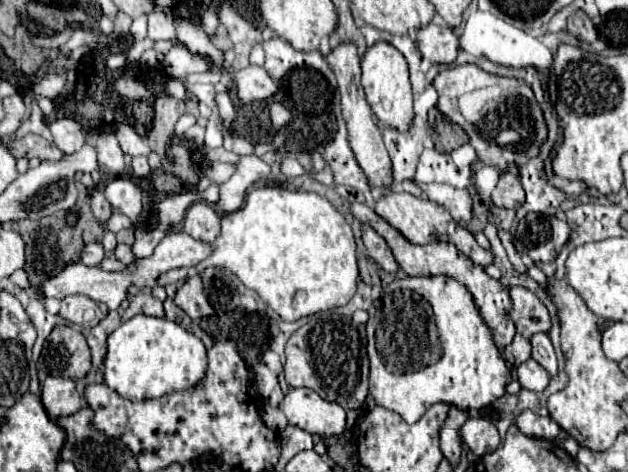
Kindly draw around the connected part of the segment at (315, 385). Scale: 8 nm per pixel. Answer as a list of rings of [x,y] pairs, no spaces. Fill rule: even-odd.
[[[319,312],[309,316],[309,322],[303,324],[285,346],[285,380],[291,388],[311,388],[321,398],[341,404],[345,410],[359,410],[369,392],[369,358],[365,352],[365,328],[353,324],[351,316],[335,312]]]

